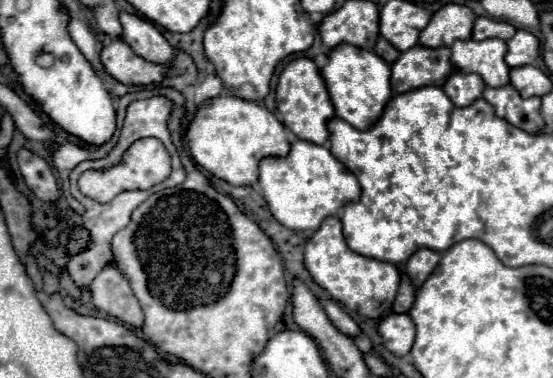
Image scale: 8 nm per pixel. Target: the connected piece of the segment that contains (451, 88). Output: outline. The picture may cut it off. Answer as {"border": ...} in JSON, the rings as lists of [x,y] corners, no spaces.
{"border":[[[454,73],[444,85],[444,93],[456,107],[468,107],[482,97],[484,87],[484,81],[476,73]]]}

